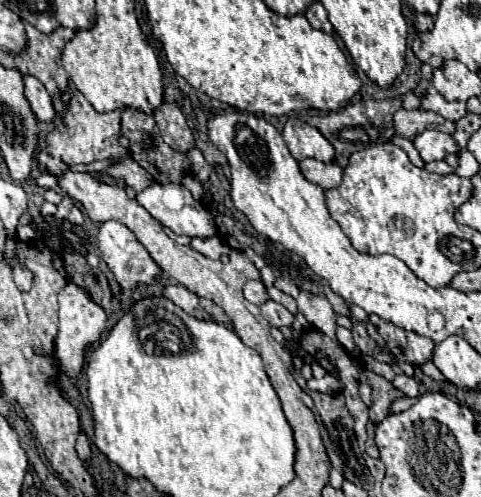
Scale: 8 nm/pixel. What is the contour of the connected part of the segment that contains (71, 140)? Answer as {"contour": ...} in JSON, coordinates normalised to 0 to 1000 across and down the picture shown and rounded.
{"contour":[[[156,183],[152,199],[143,203],[135,239],[131,239],[131,260],[110,260],[98,272],[98,308],[114,320],[127,320],[139,332],[152,332],[152,328],[177,328],[181,332],[181,328],[210,324],[210,320],[235,320],[239,328],[222,332],[210,352],[256,360],[268,376],[277,376],[285,388],[293,388],[297,380],[318,372],[322,360],[318,360],[318,352],[310,352],[310,344],[301,344],[297,336],[289,336],[272,320],[264,300],[256,300],[247,292],[252,227],[256,227],[256,219],[243,219],[243,223],[231,223],[231,227],[202,227],[189,215],[189,207],[164,183]]]}

